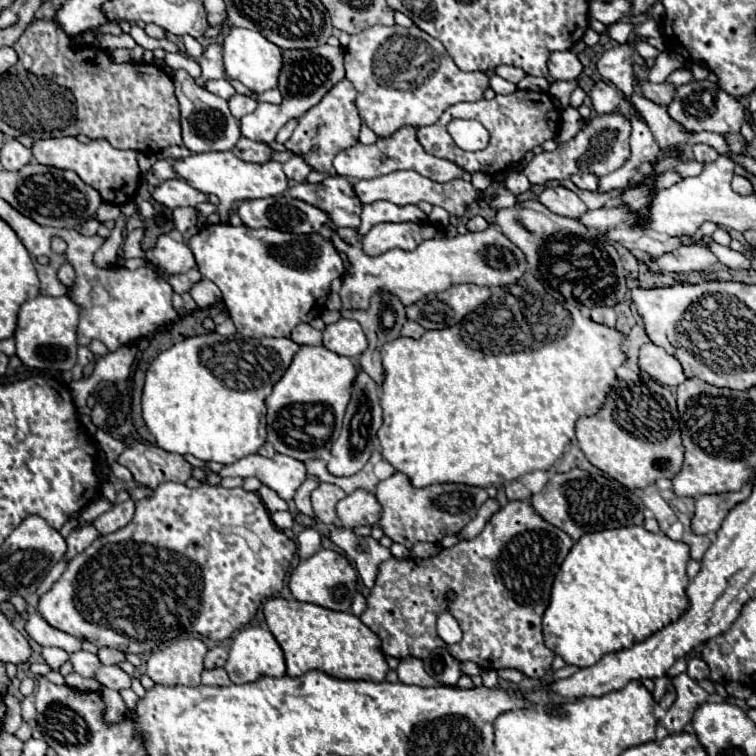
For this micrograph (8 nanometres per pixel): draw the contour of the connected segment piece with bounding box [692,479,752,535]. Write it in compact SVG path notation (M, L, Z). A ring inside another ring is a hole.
M752 479L750 483L746 483L740 491L734 493L720 493L720 495L700 495L696 499L696 515L692 519L692 531L706 535L712 531L718 531L724 517L728 515L728 511L744 501L750 495L752 489Z

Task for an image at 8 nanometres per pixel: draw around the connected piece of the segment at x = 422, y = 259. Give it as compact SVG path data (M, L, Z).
M490 225L482 233L468 233L468 235L458 235L454 239L428 239L420 243L414 251L402 251L402 249L390 249L378 257L368 257L362 253L360 247L346 245L336 232L332 233L332 242L337 250L348 251L348 261L344 263L344 273L342 273L342 289L340 289L340 299L342 299L342 309L340 311L330 311L324 315L324 323L338 321L342 317L344 309L365 310L370 305L370 297L376 293L392 293L402 299L406 307L410 303L416 303L428 293L438 293L446 291L452 285L458 283L476 283L476 285L486 285L486 287L496 287L496 285L510 285L522 279L526 271L526 259L524 253L510 243L496 225Z

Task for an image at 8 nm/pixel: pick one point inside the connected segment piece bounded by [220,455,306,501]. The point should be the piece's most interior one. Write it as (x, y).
(284, 474)

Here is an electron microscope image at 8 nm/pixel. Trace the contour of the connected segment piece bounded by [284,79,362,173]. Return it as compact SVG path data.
M342 79L342 83L336 83L316 107L312 107L300 117L292 137L284 143L286 149L290 149L296 155L302 155L306 163L312 165L312 169L328 173L332 169L334 155L358 143L362 119L358 115L356 97L358 97L358 91L354 91L354 85L348 79Z

